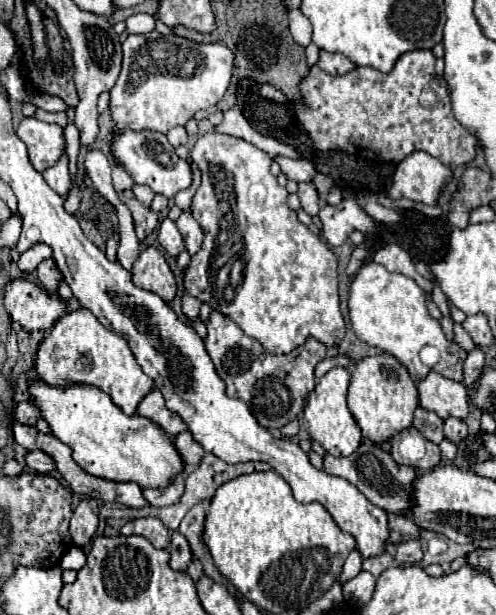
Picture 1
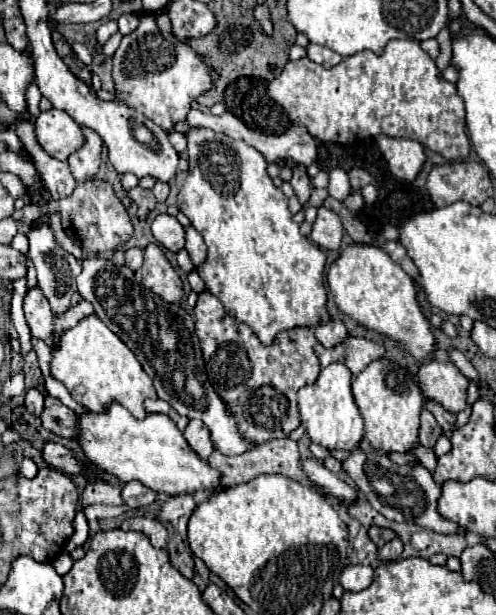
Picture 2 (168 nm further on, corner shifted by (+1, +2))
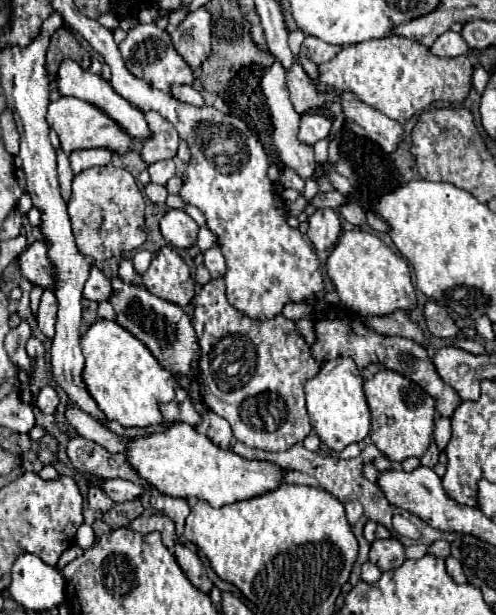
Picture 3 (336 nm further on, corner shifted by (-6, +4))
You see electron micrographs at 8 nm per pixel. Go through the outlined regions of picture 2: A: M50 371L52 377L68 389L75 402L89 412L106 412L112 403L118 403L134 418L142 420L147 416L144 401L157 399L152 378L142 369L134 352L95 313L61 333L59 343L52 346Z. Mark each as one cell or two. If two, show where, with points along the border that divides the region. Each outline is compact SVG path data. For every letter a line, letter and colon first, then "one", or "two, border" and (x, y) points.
A: one

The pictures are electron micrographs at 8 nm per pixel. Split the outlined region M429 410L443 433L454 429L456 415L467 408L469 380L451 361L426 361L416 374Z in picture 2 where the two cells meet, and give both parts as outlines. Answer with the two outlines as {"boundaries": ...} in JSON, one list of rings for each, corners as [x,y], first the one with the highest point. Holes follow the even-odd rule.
{"boundaries":[[[[426,361],[416,376],[425,399],[436,400],[455,415],[467,408],[469,380],[451,361]]],[[[425,399],[425,408],[436,418],[436,422],[441,426],[443,433],[450,434],[453,431],[456,422],[455,414],[451,414],[450,411],[446,410],[436,400]]]]}

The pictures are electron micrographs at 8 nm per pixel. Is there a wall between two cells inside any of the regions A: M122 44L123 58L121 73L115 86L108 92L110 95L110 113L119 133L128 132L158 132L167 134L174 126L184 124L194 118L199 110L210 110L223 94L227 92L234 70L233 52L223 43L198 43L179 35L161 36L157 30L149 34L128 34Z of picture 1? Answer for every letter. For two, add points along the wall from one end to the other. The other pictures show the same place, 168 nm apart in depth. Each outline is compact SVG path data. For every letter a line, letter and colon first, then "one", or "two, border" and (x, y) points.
A: one

